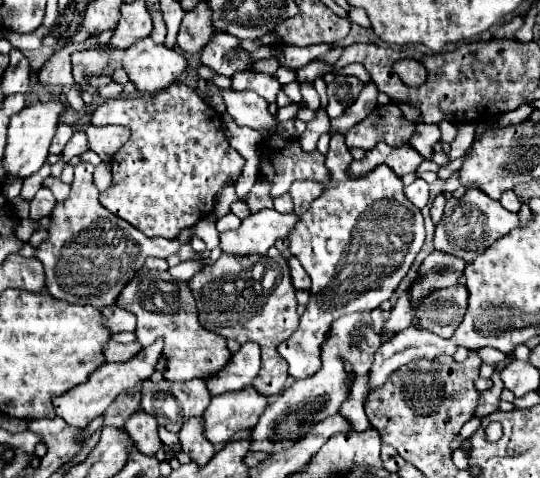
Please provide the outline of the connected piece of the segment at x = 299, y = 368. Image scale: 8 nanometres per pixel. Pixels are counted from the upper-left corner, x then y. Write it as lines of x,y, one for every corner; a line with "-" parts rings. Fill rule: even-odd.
341,132
333,134
329,152
325,156
325,164
331,170
333,186
325,190
317,200
311,202
309,210
299,216
297,226
289,232
289,250
293,256
299,258
307,274
311,276
311,300
307,304
307,312
301,316
299,328
293,332
289,342
283,342
279,354
289,362
289,374
293,378
307,378
315,374
321,368
321,342
325,340
325,334
331,326
331,322
343,314
349,314
353,310
373,310
381,302
389,300
393,292
397,290
399,282
407,274
409,266
413,264
417,252
421,250
425,242
425,228
423,228
423,216
417,206
413,206
405,194
403,194
403,182
389,166
377,166
373,174
367,174
365,178
349,178
347,168
353,160
349,154
349,148
345,144
345,136
-
329,286
343,286
343,294
327,294

